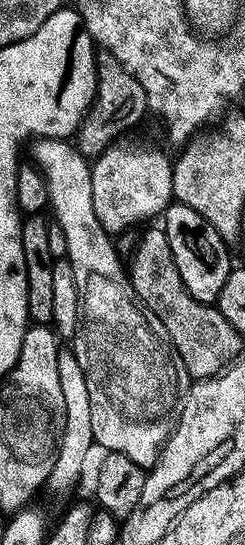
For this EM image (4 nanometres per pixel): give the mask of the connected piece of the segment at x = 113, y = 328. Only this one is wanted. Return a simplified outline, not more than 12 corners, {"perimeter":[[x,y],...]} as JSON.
{"perimeter":[[39,138],[79,290],[93,443],[148,470],[189,371],[95,214],[90,161]]}

